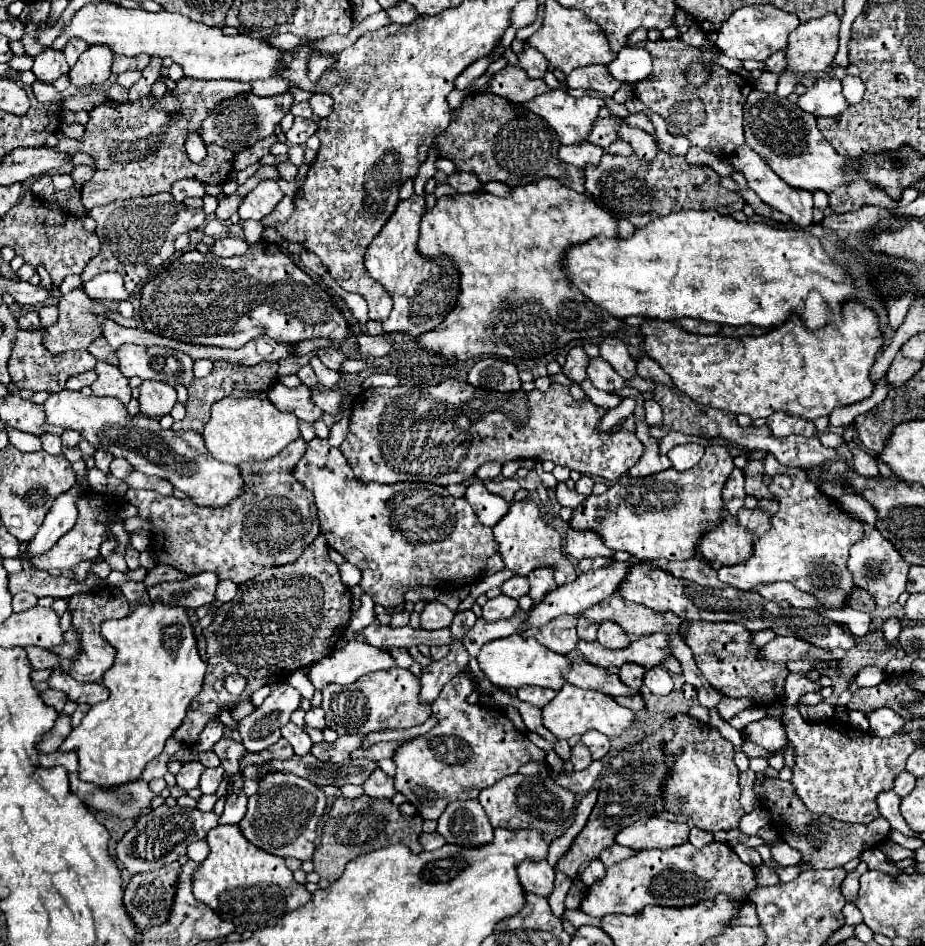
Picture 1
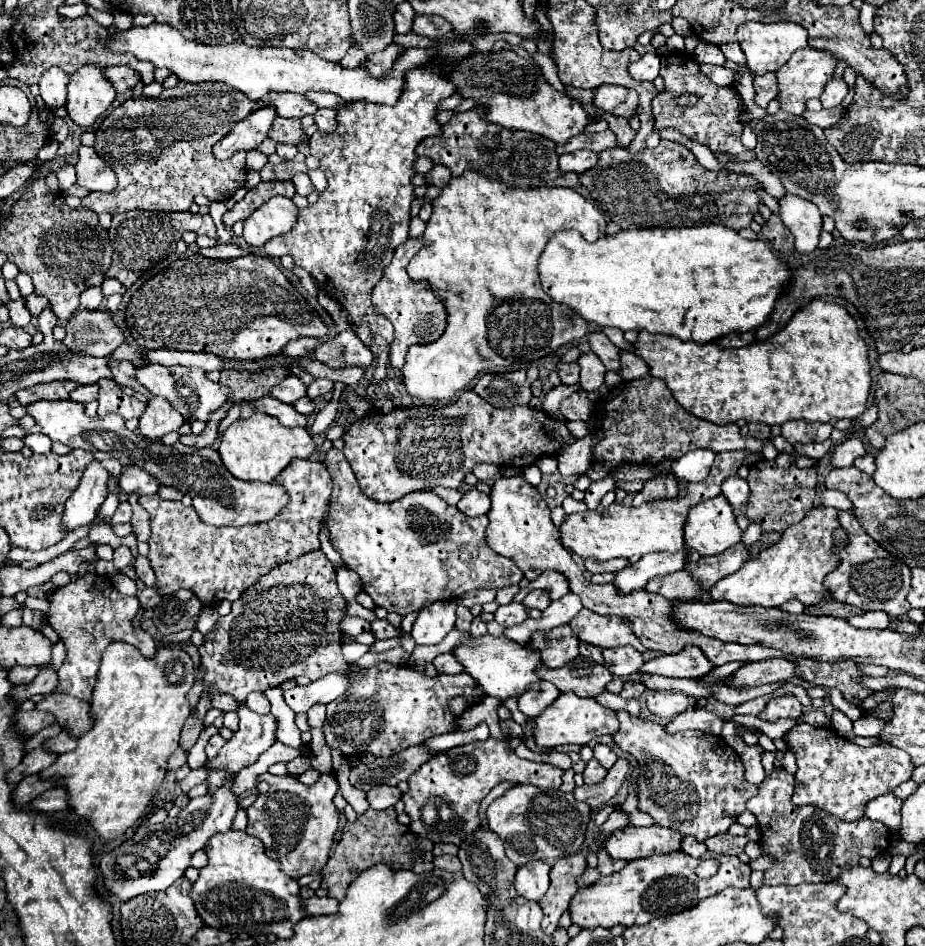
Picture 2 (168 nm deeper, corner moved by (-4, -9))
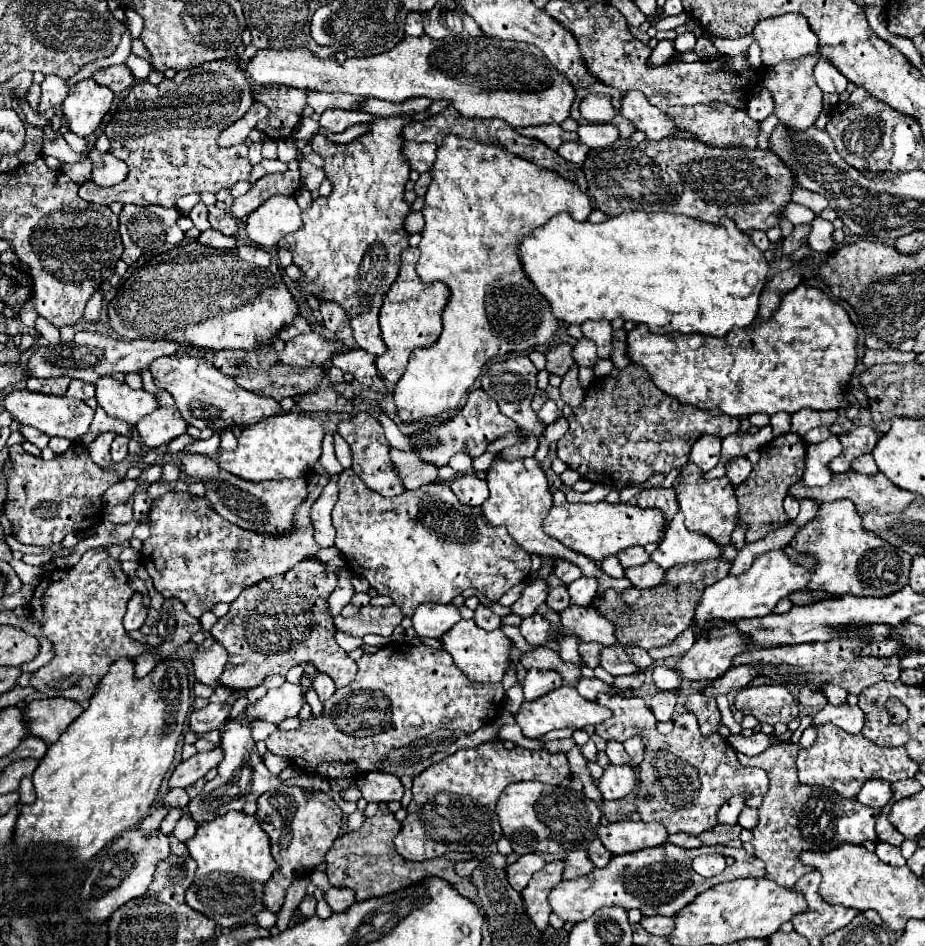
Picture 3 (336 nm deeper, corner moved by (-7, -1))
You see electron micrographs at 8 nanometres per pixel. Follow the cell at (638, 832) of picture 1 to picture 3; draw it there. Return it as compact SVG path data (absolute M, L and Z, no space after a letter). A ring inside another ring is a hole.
M617 821L609 825L599 825L599 841L611 855L625 855L645 847L657 847L667 841L663 825L643 823L643 821Z

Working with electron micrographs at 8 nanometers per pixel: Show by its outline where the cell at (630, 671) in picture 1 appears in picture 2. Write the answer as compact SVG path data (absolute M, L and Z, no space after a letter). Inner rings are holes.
M636 679L636 681L626 681L626 683L624 683L624 689L620 691L620 695L622 695L624 699L632 699L632 697L638 699L644 691L646 691L646 687Z

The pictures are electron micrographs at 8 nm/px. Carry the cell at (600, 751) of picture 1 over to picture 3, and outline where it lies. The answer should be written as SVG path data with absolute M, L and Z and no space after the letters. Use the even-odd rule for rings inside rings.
M609 741L605 753L609 755L609 759L611 759L613 765L627 765L627 763L629 763L629 755L625 753L623 745L617 743L617 741Z

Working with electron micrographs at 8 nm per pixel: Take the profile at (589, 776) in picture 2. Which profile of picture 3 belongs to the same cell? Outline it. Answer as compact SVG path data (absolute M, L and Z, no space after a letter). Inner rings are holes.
M609 765L603 777L599 779L599 791L607 801L617 801L627 797L635 789L635 785L637 785L637 777L629 765L621 765L621 767Z

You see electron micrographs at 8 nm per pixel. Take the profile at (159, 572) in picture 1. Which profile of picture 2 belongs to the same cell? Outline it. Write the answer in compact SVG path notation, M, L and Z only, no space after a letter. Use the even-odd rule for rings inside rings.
M146 587L144 591L138 591L136 597L138 597L140 605L142 605L142 607L148 607L148 609L156 607L158 601L162 599L162 595L160 595L160 591L158 591L156 587Z

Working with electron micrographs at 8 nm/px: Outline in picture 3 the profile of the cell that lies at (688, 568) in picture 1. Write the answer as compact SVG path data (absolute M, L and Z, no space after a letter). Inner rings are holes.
M649 561L645 565L639 565L639 567L631 567L631 569L625 569L625 577L631 581L631 585L635 585L637 589L651 589L655 585L661 583L661 577L665 577L665 571Z

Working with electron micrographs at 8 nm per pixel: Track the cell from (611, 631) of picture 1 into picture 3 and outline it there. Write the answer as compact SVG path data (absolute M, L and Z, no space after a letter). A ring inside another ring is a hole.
M625 649L627 651L627 655L629 655L629 659L631 659L631 663L637 667L637 669L641 669L641 671L647 671L655 661L649 657L649 653L647 651L643 651L643 649Z

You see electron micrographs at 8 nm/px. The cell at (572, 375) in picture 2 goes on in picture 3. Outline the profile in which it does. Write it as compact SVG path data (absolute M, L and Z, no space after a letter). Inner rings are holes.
M557 345L547 353L547 371L555 373L555 375L565 375L569 371L569 367L573 365L573 357L571 357L571 345Z

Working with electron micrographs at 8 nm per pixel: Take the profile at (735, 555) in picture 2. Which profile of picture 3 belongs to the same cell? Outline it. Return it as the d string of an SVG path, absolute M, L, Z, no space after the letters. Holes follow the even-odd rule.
M721 557L717 561L675 565L673 569L665 571L663 583L653 589L631 587L621 593L607 589L599 593L599 597L595 597L591 605L615 625L615 637L623 647L641 647L645 651L653 647L665 647L673 643L673 639L677 639L679 633L691 625L703 589L707 585L713 585L715 581L721 581L729 573L729 569L731 563L723 561Z

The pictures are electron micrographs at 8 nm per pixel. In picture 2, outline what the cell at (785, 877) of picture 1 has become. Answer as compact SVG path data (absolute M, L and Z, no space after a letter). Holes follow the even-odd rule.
M774 769L770 777L766 777L760 787L758 795L752 797L746 803L746 809L756 815L760 833L762 833L762 851L764 855L770 855L776 859L772 869L764 873L764 885L800 885L800 883L830 883L834 881L846 867L858 865L860 857L874 859L882 851L888 849L890 845L890 831L886 825L878 825L878 821L870 821L868 817L860 821L838 821L838 817L830 817L828 813L822 813L820 809L814 807L796 807L792 803L792 787L794 787L794 777L788 775L784 769Z

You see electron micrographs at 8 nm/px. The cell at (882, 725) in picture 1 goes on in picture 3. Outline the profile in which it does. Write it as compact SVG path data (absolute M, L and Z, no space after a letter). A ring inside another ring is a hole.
M825 705L815 717L813 717L813 725L825 725L825 723L833 723L839 729L847 731L847 733L861 733L861 725L863 725L863 715L859 707L849 707L849 705Z

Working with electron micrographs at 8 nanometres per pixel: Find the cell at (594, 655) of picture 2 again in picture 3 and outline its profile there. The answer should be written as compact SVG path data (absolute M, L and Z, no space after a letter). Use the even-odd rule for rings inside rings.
M581 643L581 645L579 645L581 661L583 661L587 667L595 669L595 667L599 665L599 651L601 651L601 649L603 649L603 647L597 645L597 643Z

